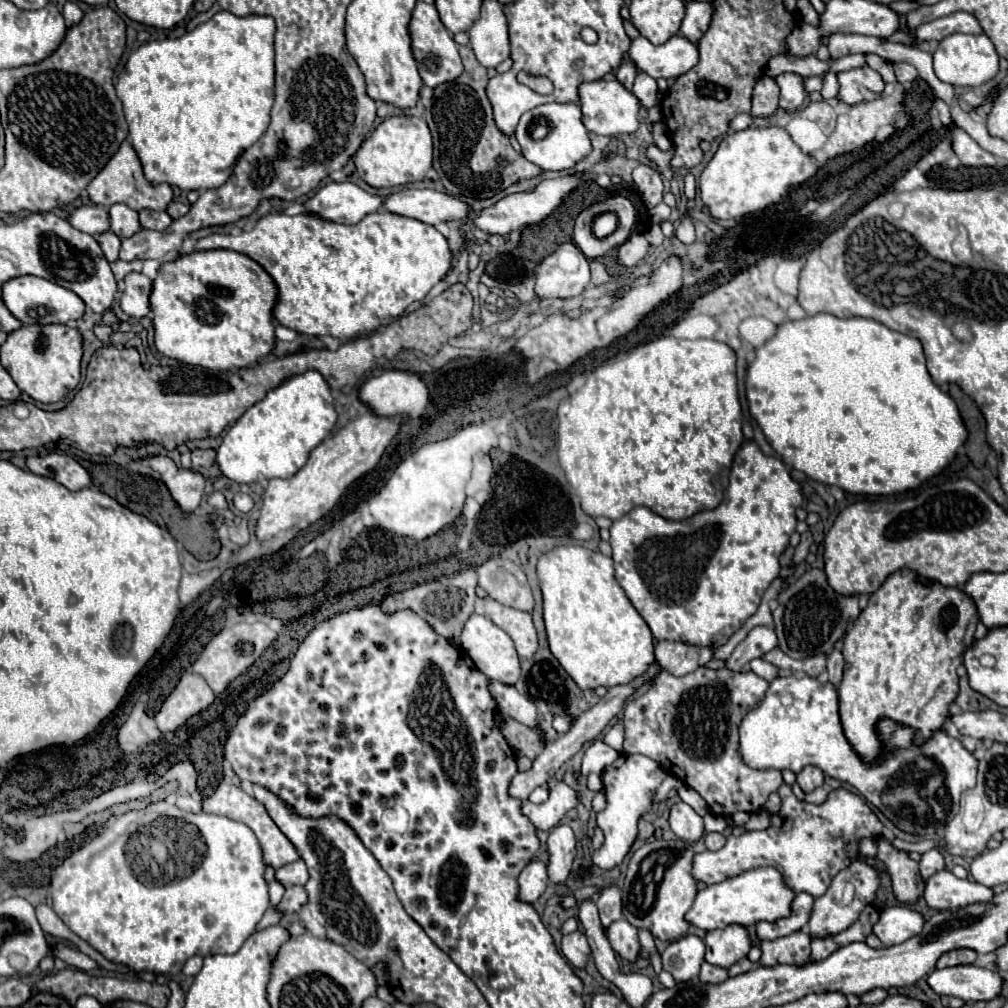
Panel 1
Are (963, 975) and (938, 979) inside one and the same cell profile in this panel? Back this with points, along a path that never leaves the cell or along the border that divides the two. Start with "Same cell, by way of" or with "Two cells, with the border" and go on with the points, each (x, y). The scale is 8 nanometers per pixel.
Same cell, by way of (951, 971)

